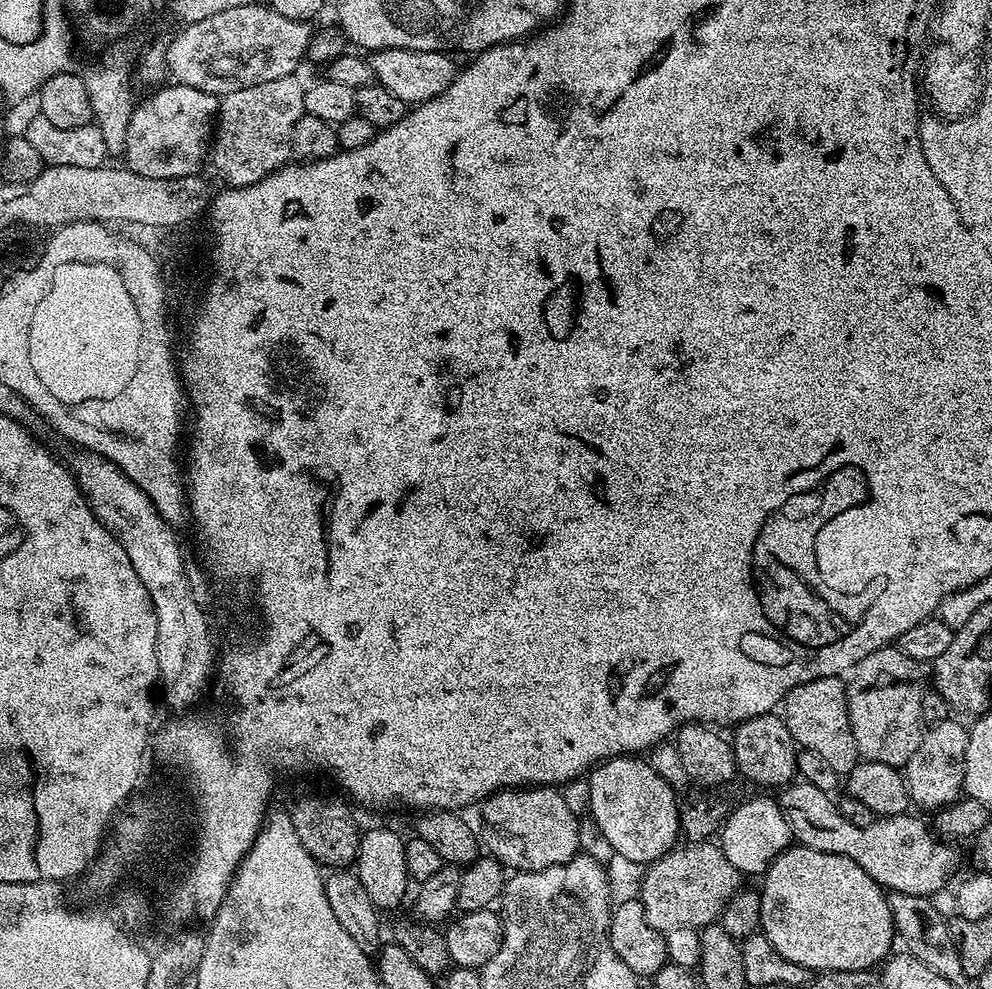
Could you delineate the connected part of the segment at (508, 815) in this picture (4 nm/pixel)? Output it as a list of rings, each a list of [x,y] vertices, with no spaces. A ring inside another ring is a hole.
[[[525,786],[523,788],[502,788],[492,793],[490,796],[484,797],[479,801],[480,808],[480,828],[478,824],[478,836],[482,841],[482,848],[487,855],[492,856],[501,866],[508,870],[516,872],[537,872],[538,870],[546,870],[550,866],[558,866],[573,860],[581,851],[580,848],[580,824],[577,813],[573,812],[572,807],[566,802],[563,791],[557,790],[552,786]]]

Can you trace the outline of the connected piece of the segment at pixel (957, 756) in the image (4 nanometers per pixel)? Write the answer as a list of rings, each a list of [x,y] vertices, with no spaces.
[[[952,719],[935,721],[923,733],[921,745],[902,768],[902,775],[908,785],[908,798],[915,807],[917,804],[920,808],[939,810],[961,799],[968,728]]]

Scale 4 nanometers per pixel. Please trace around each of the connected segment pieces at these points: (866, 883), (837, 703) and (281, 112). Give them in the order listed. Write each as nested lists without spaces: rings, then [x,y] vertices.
[[[790,846],[777,856],[767,872],[763,873],[762,880],[764,888],[759,889],[759,931],[771,942],[774,950],[782,954],[782,958],[790,958],[790,962],[798,962],[798,966],[820,972],[872,970],[876,968],[876,963],[879,965],[889,959],[893,951],[894,927],[885,889],[873,882],[870,874],[866,874],[866,870],[850,858],[803,846]]]
[[[827,676],[794,686],[794,690],[786,693],[782,701],[784,721],[797,745],[803,750],[814,750],[814,754],[819,754],[837,774],[847,774],[861,759],[851,732],[847,694],[841,677]]]
[[[295,75],[286,78],[274,78],[272,82],[261,82],[256,86],[226,93],[218,104],[218,119],[214,124],[214,144],[220,160],[232,172],[240,175],[239,183],[255,184],[263,176],[268,176],[283,168],[291,157],[291,131],[304,111],[305,85],[296,81]]]

